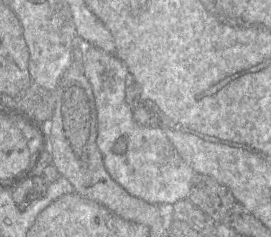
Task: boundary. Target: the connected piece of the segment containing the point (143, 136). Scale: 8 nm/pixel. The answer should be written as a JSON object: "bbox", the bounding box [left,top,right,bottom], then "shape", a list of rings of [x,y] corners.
{"bbox":[83,45,194,206],"shape":[[[86,45],[83,68],[95,98],[97,110],[97,145],[104,166],[129,194],[147,203],[172,206],[188,197],[194,170],[180,157],[166,134],[158,126],[140,126],[133,118],[133,109],[125,100],[130,73],[113,53]]]}

